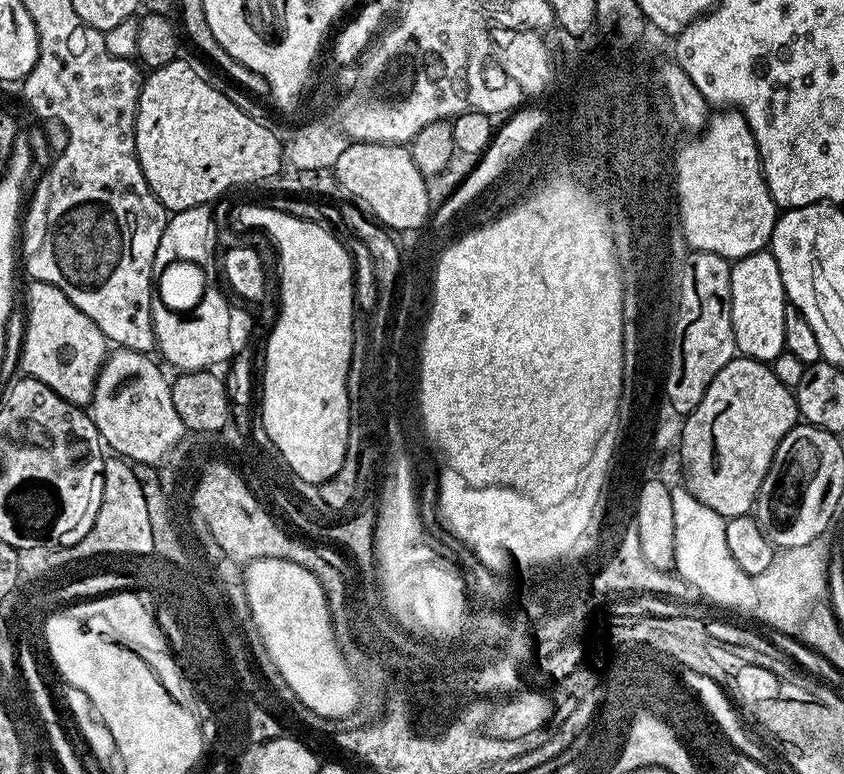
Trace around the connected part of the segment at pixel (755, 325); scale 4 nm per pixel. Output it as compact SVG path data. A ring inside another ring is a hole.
M771 251L755 252L732 264L730 278L732 299L732 329L736 339L736 351L750 360L771 362L778 358L784 346L784 306L786 297L782 286L782 274Z

